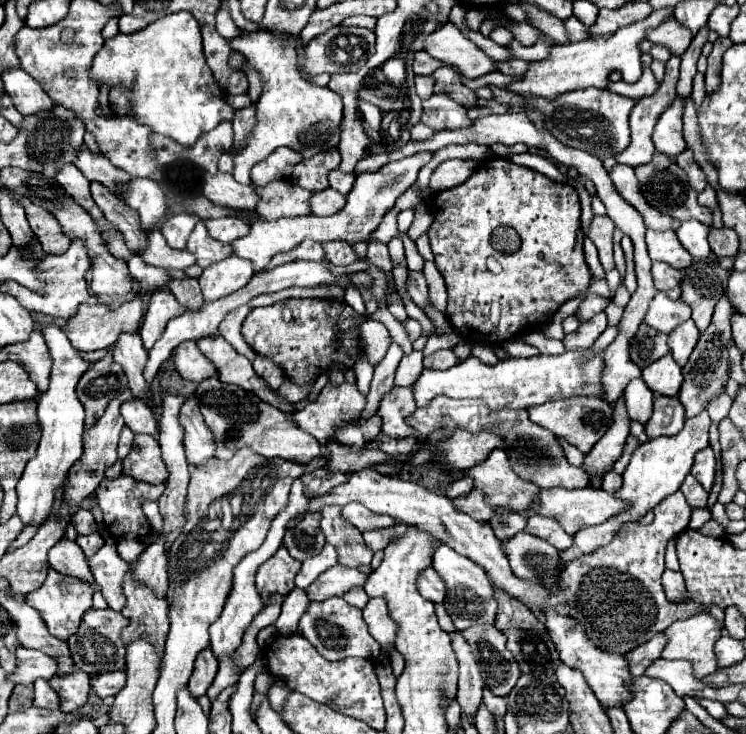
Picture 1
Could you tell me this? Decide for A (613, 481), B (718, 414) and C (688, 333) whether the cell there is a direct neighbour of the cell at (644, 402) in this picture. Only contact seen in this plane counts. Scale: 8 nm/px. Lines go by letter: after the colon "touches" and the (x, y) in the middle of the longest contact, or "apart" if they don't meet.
A: apart
B: apart
C: apart

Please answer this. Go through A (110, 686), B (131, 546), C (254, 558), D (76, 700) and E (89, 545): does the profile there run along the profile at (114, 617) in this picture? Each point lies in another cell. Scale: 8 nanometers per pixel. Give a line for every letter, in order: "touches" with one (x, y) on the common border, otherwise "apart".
A: touches (110, 672)
B: apart
C: apart
D: touches (82, 670)
E: apart

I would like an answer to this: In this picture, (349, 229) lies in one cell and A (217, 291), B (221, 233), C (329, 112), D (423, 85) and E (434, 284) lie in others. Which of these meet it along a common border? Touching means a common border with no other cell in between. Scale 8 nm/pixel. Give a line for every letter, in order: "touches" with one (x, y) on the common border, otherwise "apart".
A: touches (246, 259)
B: touches (245, 235)
C: apart
D: apart
E: apart

